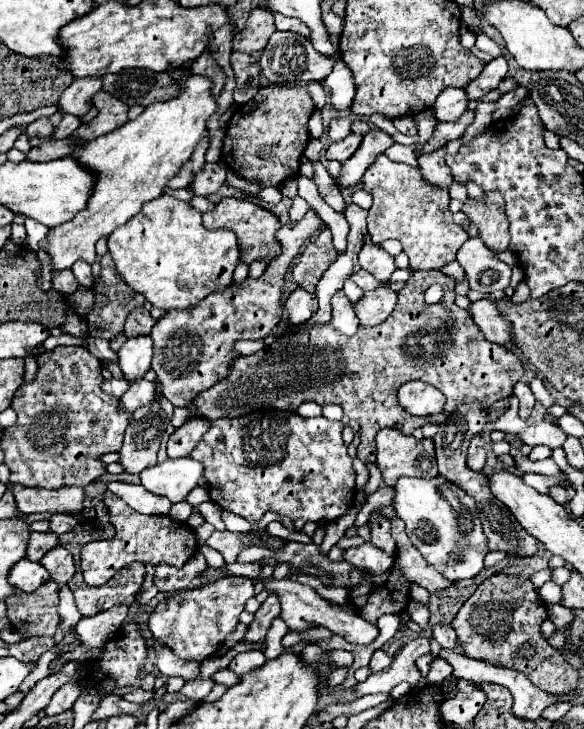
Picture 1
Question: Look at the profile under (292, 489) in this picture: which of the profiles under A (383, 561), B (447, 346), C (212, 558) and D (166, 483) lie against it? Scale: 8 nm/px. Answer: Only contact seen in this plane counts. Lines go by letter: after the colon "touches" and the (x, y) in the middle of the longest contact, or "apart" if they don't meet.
A: apart
B: touches (240, 415)
C: apart
D: touches (200, 462)

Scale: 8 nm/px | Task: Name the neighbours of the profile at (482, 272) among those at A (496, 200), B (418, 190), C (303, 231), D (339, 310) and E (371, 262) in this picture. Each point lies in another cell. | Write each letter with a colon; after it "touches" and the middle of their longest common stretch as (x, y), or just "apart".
A: touches (486, 245)
B: touches (460, 247)
C: apart
D: apart
E: apart

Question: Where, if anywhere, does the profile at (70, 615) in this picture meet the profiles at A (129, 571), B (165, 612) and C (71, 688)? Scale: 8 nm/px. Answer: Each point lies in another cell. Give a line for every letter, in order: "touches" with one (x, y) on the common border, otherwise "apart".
A: touches (72, 597)
B: apart
C: apart

